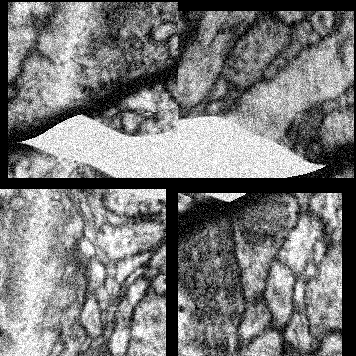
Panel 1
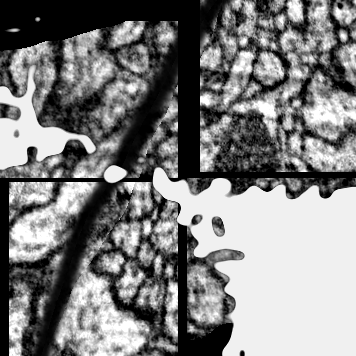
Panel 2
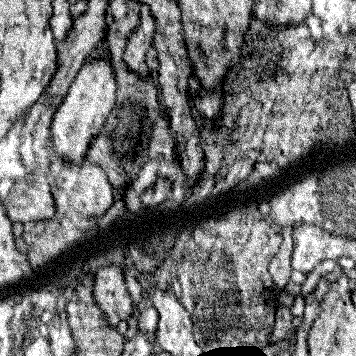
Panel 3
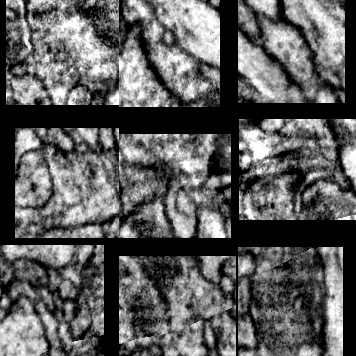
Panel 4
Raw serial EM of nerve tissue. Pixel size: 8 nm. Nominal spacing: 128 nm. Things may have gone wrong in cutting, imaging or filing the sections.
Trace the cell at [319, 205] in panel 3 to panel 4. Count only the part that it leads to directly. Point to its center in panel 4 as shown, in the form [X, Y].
[82, 195]

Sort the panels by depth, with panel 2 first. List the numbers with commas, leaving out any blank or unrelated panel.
2, 1, 4, 3

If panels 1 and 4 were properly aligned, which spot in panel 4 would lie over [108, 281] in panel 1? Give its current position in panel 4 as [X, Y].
[65, 272]

